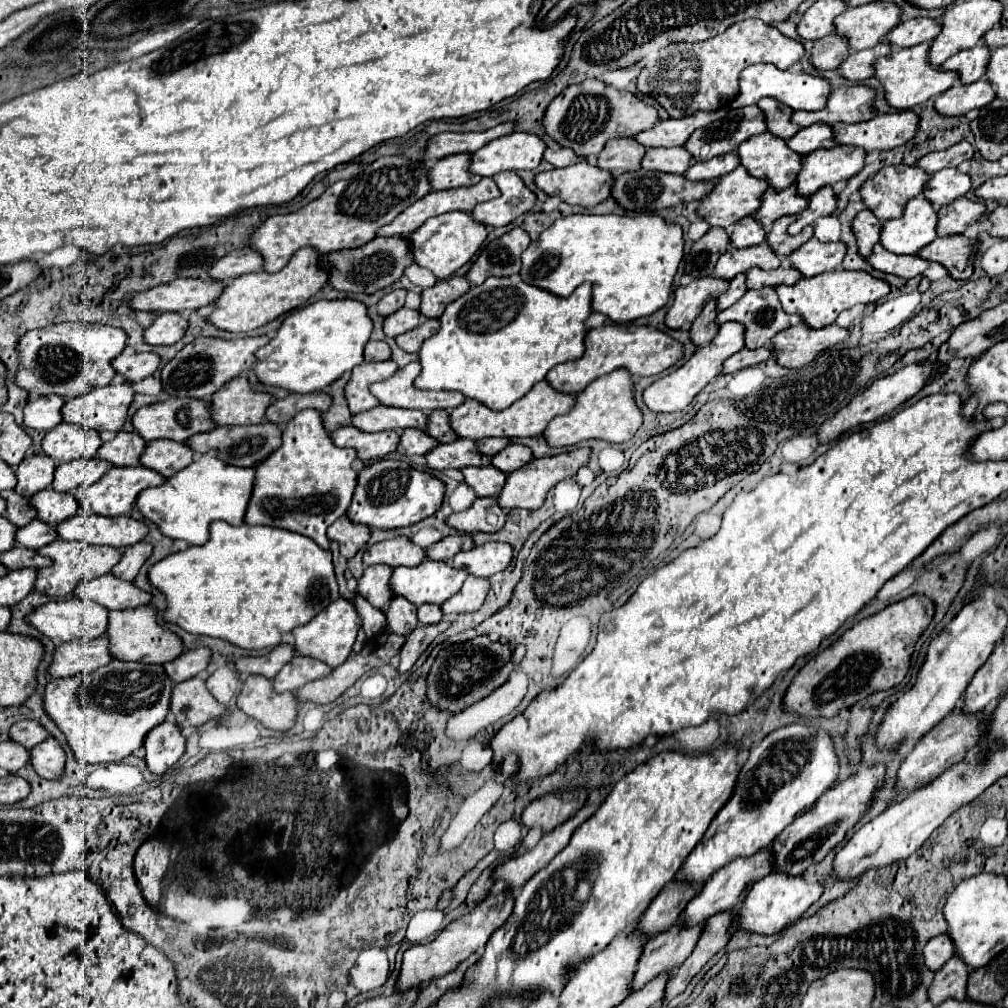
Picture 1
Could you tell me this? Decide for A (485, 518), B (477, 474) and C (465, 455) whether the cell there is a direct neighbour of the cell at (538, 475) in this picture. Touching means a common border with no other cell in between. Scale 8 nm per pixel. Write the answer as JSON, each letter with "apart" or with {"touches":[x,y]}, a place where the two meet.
{"A":{"touches":[501,506]},"B":{"touches":[503,486]},"C":"apart"}

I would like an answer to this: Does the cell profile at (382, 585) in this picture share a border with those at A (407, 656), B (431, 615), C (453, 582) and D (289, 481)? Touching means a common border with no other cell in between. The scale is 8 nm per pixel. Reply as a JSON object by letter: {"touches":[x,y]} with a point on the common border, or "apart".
{"A":"apart","B":"apart","C":{"touches":[390,582]},"D":"apart"}

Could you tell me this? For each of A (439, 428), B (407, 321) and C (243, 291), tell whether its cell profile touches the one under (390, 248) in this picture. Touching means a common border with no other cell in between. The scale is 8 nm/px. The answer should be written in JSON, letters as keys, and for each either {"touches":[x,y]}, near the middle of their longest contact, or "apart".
{"A":"apart","B":"apart","C":{"touches":[329,271]}}

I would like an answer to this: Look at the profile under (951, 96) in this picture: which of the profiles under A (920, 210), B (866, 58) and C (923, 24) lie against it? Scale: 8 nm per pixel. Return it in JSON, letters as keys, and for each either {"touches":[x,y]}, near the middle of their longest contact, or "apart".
{"A":"apart","B":"apart","C":"apart"}

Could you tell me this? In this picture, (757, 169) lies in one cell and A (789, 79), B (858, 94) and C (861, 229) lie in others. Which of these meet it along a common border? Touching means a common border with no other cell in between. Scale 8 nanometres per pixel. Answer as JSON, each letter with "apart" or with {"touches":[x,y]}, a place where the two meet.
{"A":"apart","B":"apart","C":"apart"}

